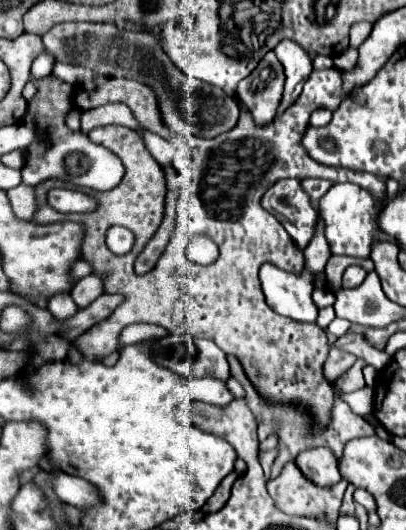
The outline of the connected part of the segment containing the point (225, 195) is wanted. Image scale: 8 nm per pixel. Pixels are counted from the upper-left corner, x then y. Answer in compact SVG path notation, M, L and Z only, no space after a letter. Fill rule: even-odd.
M335 67L312 71L303 86L301 96L295 100L293 106L289 106L283 116L263 128L257 128L255 124L237 124L215 140L203 140L203 144L183 144L181 138L169 136L175 146L173 168L183 182L177 200L177 220L173 236L161 254L161 260L151 272L143 276L137 276L134 271L135 258L161 224L167 188L161 166L147 152L135 130L123 126L103 126L93 128L87 134L91 142L109 148L121 158L125 166L125 176L117 188L105 194L97 194L89 188L77 187L57 178L53 180L53 188L63 186L93 194L97 200L95 210L83 214L61 214L45 200L47 190L51 188L51 180L37 184L37 210L33 222L51 224L73 220L83 224L85 236L81 244L81 258L91 262L93 274L103 278L105 292L117 292L125 296L125 302L119 304L107 320L91 326L75 340L75 346L83 352L85 358L97 362L103 356L119 350L119 332L135 322L159 324L171 334L209 338L225 354L237 356L243 370L247 372L247 378L251 380L259 396L263 396L263 400L271 404L295 404L311 416L315 432L327 428L335 398L333 388L327 384L321 372L321 366L329 352L327 336L317 324L295 322L287 316L279 316L277 312L273 312L267 306L259 284L259 268L263 264L273 264L281 270L303 274L305 256L303 250L297 248L291 236L287 236L287 232L281 228L279 220L261 208L259 200L275 180L323 178L331 182L359 184L361 188L369 190L375 200L385 202L385 180L379 180L377 176L369 178L367 172L323 166L319 162L313 162L301 148L301 136L309 126L312 112L317 108L334 111L342 102L344 95L341 75ZM243 140L255 140L257 148L255 154L247 154L247 170L201 168L205 164L235 162L235 156L225 152L225 144L243 144ZM109 226L123 226L135 234L135 244L127 254L115 256L105 246ZM195 236L207 236L219 246L219 256L211 266L189 266L189 260L185 258L185 248L187 240Z

